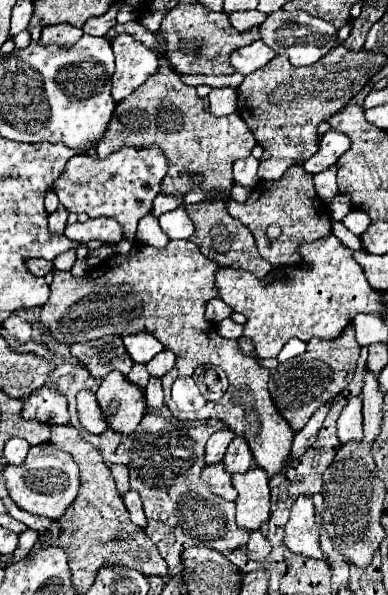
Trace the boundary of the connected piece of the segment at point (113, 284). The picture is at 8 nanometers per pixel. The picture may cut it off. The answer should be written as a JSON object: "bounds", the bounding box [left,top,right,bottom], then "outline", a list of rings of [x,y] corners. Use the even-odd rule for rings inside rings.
{"bounds":[41,240,295,478],"outline":[[[171,240],[165,248],[153,248],[147,244],[137,242],[127,256],[113,254],[109,260],[105,260],[105,266],[93,268],[93,276],[87,274],[83,278],[75,278],[71,272],[53,272],[53,284],[51,284],[51,296],[47,304],[41,310],[41,322],[53,332],[57,342],[73,344],[73,342],[89,342],[97,340],[109,334],[133,334],[139,330],[147,330],[153,334],[167,350],[173,350],[177,356],[175,366],[171,372],[167,372],[163,380],[163,390],[165,390],[165,404],[171,408],[171,412],[177,416],[177,406],[171,400],[171,386],[177,378],[181,376],[191,376],[195,368],[209,364],[209,366],[221,366],[223,372],[229,378],[229,388],[219,402],[207,402],[205,410],[201,410],[201,416],[197,418],[219,418],[223,420],[237,436],[243,436],[251,452],[257,460],[257,466],[263,468],[269,478],[277,476],[283,472],[283,468],[289,462],[291,454],[291,444],[295,438],[295,432],[287,424],[287,420],[277,412],[271,396],[269,396],[269,370],[259,366],[259,362],[251,356],[245,356],[239,352],[239,344],[235,340],[221,338],[217,330],[205,320],[205,306],[209,300],[219,298],[217,286],[215,286],[215,272],[219,270],[219,264],[213,262],[211,258],[205,258],[199,248],[191,240]]]}

